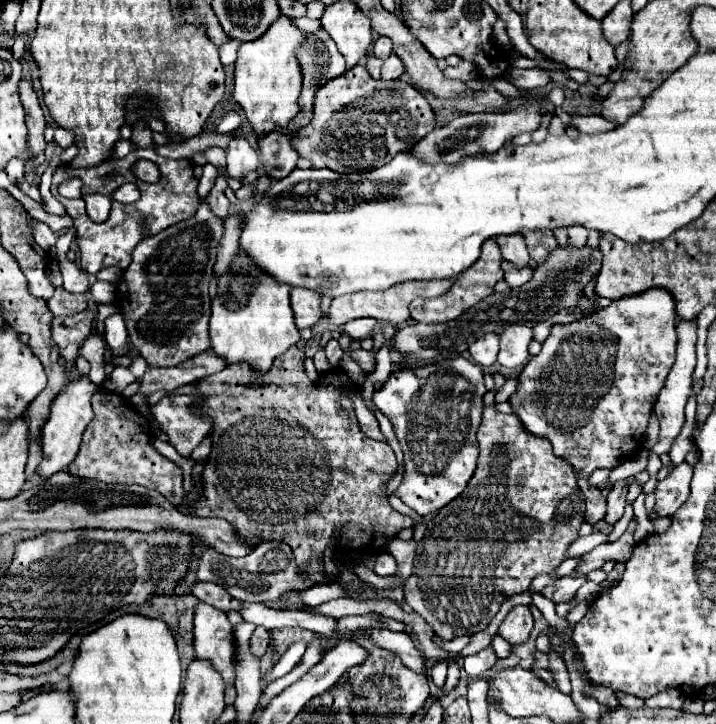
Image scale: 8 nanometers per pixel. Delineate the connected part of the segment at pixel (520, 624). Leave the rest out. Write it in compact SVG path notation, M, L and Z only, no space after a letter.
M516 605L512 607L512 611L506 615L506 619L502 621L498 633L510 643L510 645L518 645L524 643L532 631L534 619L532 619L532 611L528 605Z

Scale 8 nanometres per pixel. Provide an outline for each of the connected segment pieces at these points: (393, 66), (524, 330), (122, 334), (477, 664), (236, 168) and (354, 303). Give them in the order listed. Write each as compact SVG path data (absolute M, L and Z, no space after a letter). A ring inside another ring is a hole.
M390 55L382 65L382 79L398 79L404 73L404 63L398 55Z
M508 325L500 335L498 363L508 369L520 369L530 361L528 345L532 341L532 327L528 325Z
M114 313L110 317L106 317L104 321L104 337L106 337L106 343L112 347L112 351L116 355L126 355L130 351L128 347L128 337L126 337L126 325L124 325L124 319L120 313Z
M488 647L476 655L468 655L464 657L464 671L470 675L470 677L482 677L488 673L488 669L492 669L492 665L496 663L496 653Z
M236 137L228 147L228 175L238 183L244 181L246 173L258 169L258 151L244 137Z
M432 279L432 281L404 281L404 283L396 283L394 287L386 289L386 291L360 291L360 293L352 293L352 295L342 295L336 297L330 305L330 311L326 315L328 323L334 327L340 327L348 321L360 319L360 317L374 317L378 321L386 321L386 323L402 323L408 319L410 313L410 303L414 297L438 297L442 293L446 293L452 285L452 279Z

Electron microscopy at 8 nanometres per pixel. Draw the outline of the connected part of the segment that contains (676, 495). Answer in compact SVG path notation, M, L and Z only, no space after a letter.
M680 463L672 469L672 473L664 479L658 481L656 485L656 511L660 517L664 515L674 515L680 505L688 499L690 493L690 479L692 479L694 467L690 463Z

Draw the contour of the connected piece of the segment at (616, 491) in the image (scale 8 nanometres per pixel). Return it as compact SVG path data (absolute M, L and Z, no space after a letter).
M616 481L614 489L608 493L608 513L604 517L608 523L616 523L622 517L626 495L628 495L628 481Z

